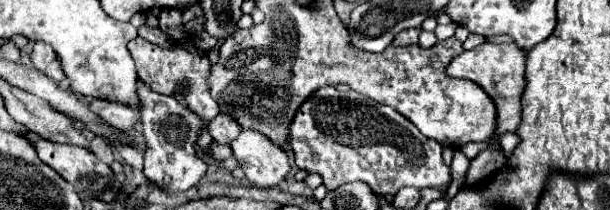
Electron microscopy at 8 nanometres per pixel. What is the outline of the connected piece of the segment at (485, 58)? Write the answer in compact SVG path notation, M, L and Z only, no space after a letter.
M485 41L479 47L471 49L471 51L463 51L459 57L455 57L451 61L451 65L447 67L447 73L451 77L469 79L469 81L477 83L493 99L499 119L497 119L495 135L489 143L493 143L503 133L517 131L517 127L521 123L521 95L525 91L525 51L521 47L517 47L515 43L495 45L495 43Z

